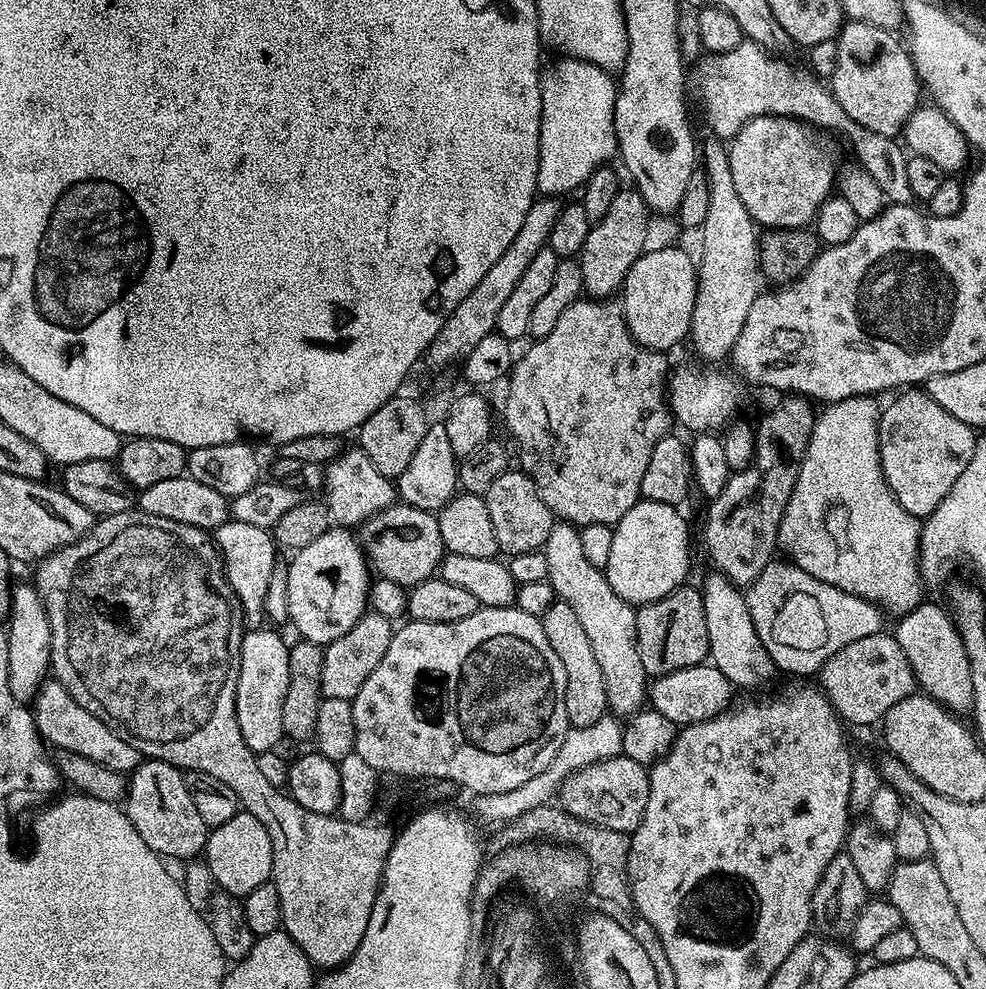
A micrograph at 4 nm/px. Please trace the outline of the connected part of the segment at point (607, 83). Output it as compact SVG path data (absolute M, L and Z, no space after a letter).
M561 57L541 75L542 122L539 124L539 158L536 189L546 198L583 187L594 170L609 163L618 152L614 106L617 85L605 69L588 60Z

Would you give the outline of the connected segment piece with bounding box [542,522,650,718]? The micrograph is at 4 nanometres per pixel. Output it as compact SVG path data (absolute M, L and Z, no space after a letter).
M567 522L553 523L550 538L546 538L542 551L546 558L547 580L552 583L557 597L573 608L582 627L586 629L586 638L590 638L594 659L602 669L602 682L606 682L609 709L620 718L633 716L645 707L650 687L650 677L645 674L642 658L638 654L637 609L618 598L607 575L586 558L577 525Z

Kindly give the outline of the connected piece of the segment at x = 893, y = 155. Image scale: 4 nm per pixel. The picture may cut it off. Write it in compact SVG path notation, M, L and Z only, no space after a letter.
M746 39L730 50L714 52L704 58L696 68L696 92L700 95L704 120L712 127L711 135L719 136L725 142L731 141L746 122L759 116L787 116L807 122L813 129L826 128L837 132L852 147L855 163L864 168L874 182L878 182L889 205L908 206L913 203L910 181L906 178L909 153L893 137L874 134L874 130L866 130L866 126L854 122L854 118L838 106L838 98L834 98L825 85L823 88L820 85L823 83L811 71L795 68L788 58L767 52Z

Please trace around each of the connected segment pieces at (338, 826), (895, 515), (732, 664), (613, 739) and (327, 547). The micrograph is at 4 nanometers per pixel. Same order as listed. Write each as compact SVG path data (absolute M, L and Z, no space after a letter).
M129 510L101 516L95 521L87 534L78 542L65 548L59 548L35 565L36 577L34 583L42 602L46 606L46 614L50 618L52 631L52 667L51 675L70 690L74 702L78 706L86 706L90 714L102 718L110 730L129 740L141 757L154 760L165 760L175 768L190 772L205 772L214 774L214 778L226 782L234 794L238 794L243 811L254 814L262 826L266 826L266 834L272 839L272 878L278 898L281 902L281 925L294 942L306 954L306 958L316 970L335 970L345 964L358 950L358 942L362 942L362 934L366 934L366 926L370 922L370 910L374 910L376 895L380 892L380 885L384 879L384 868L388 865L388 855L392 849L394 836L386 834L384 826L378 832L368 832L368 822L355 824L349 820L340 819L339 815L314 814L281 790L266 781L265 775L258 770L257 753L246 746L242 738L242 730L238 730L236 717L236 691L238 690L238 670L240 669L240 647L246 631L244 611L239 598L228 584L224 575L224 562L213 537L205 529L198 526L186 526L186 522L174 522L170 518L158 518L158 514L146 514L139 510Z
M851 396L845 400L833 400L825 407L828 409L824 413L819 413L816 416L816 424L812 427L808 449L804 459L800 462L798 478L794 482L794 490L790 494L790 502L782 514L778 548L791 563L797 564L802 570L806 570L806 574L810 574L830 586L838 586L838 590L846 590L850 594L861 596L863 600L871 600L873 604L879 606L885 613L896 612L895 614L903 614L914 610L922 602L922 596L920 596L920 588L922 589L920 530L922 524L914 514L910 514L906 510L902 510L902 506L898 506L898 498L894 498L890 486L886 486L884 481L882 466L880 465L880 425L878 423L882 408L879 403L876 405L874 401L875 399L872 396Z
M712 574L712 577L702 584L702 595L711 664L722 670L722 674L726 674L726 678L737 689L760 688L763 684L770 683L772 675L777 675L778 669L762 638L758 638L758 630L754 630L745 593L731 580L719 574Z
M610 714L602 717L598 722L594 722L591 726L571 727L564 736L558 752L554 756L553 761L550 762L550 766L542 774L534 775L529 781L522 782L517 789L507 791L505 794L476 796L473 801L477 816L488 824L498 824L500 822L502 822L501 824L508 824L522 814L529 813L530 810L549 805L559 793L559 789L567 777L584 767L602 761L602 759L621 755L622 732L623 727L621 723Z
M333 526L291 559L288 564L291 627L296 627L303 639L327 646L353 628L369 607L370 565L364 550L347 527Z

